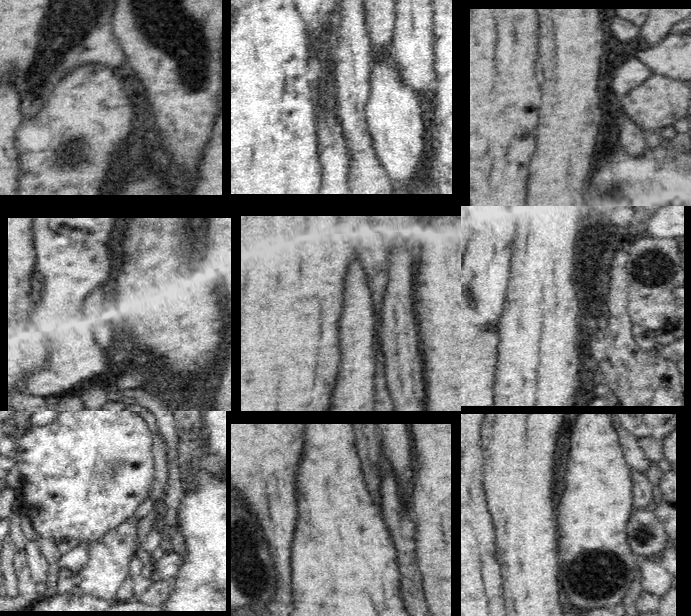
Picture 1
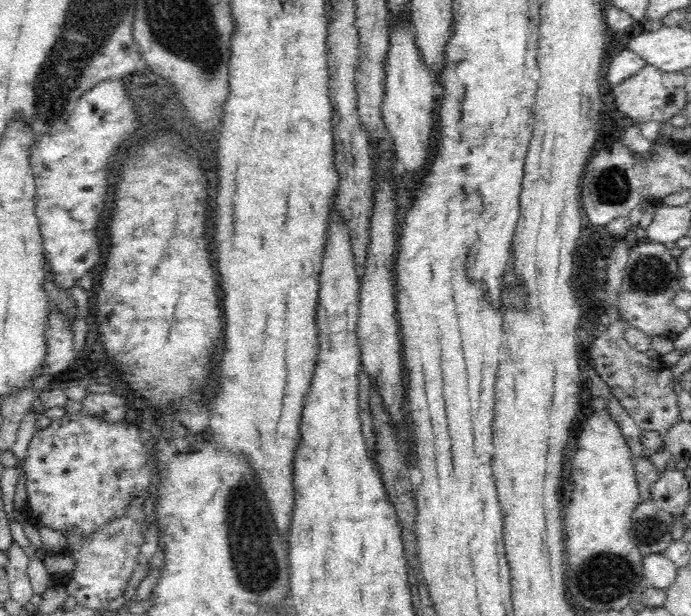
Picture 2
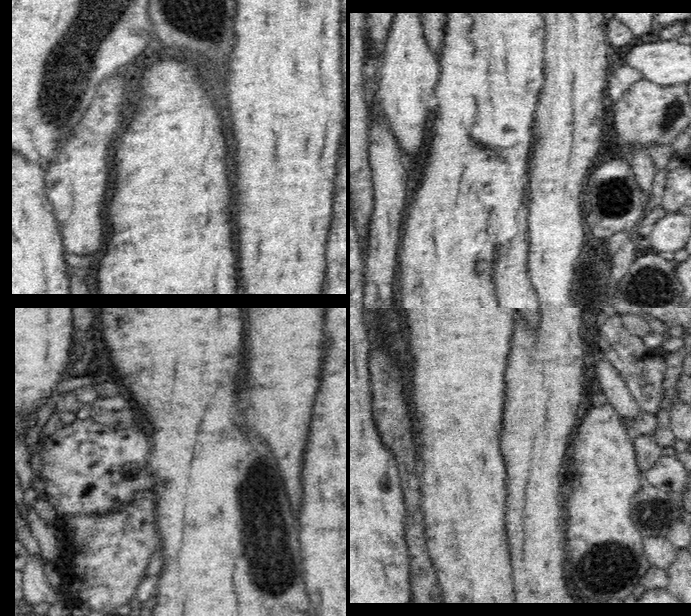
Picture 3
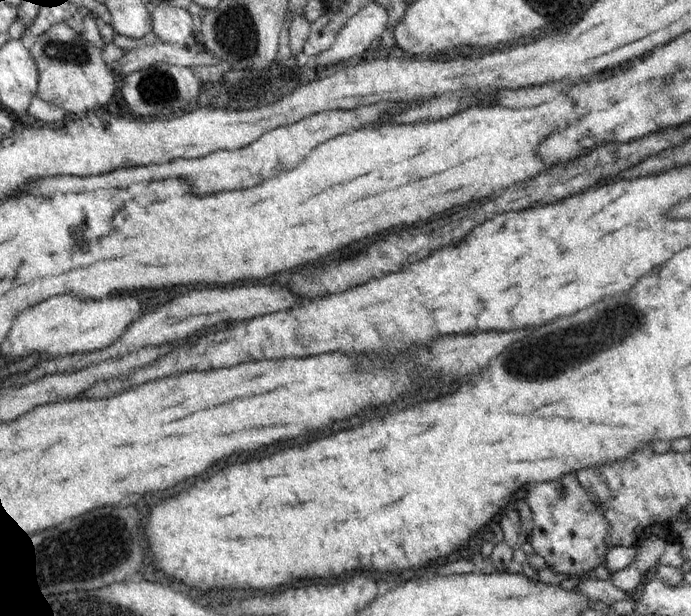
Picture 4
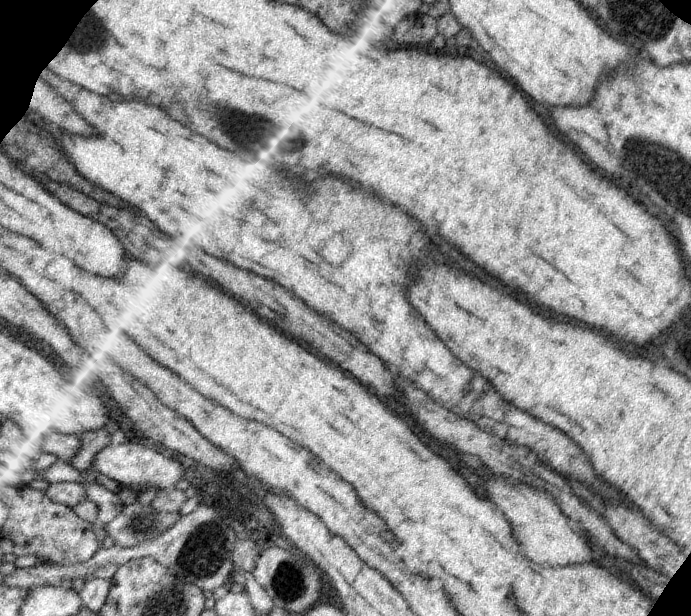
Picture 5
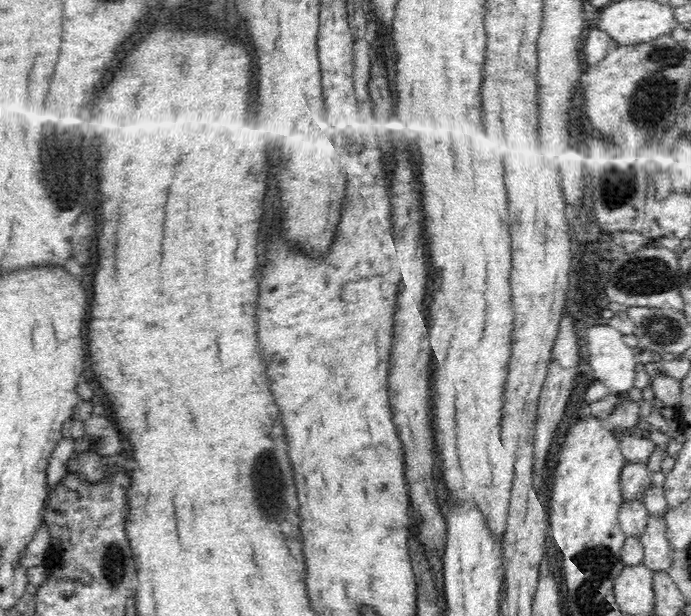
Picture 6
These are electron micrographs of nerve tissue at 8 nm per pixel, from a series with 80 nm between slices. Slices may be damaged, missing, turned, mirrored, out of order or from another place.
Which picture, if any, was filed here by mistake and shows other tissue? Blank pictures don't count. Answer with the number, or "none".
none

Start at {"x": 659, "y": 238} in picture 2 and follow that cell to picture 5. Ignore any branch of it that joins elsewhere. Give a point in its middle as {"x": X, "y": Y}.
{"x": 235, "y": 612}

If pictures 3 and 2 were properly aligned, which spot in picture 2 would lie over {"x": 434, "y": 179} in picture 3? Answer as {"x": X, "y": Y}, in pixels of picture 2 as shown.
{"x": 430, "y": 166}

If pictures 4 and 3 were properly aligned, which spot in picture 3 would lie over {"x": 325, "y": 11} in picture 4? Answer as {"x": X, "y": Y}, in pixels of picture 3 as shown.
{"x": 642, "y": 353}

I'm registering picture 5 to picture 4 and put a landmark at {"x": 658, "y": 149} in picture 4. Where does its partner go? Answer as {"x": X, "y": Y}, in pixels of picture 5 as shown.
{"x": 31, "y": 168}

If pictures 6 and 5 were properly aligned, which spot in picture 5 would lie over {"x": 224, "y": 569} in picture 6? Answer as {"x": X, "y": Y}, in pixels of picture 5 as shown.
{"x": 225, "y": 65}

